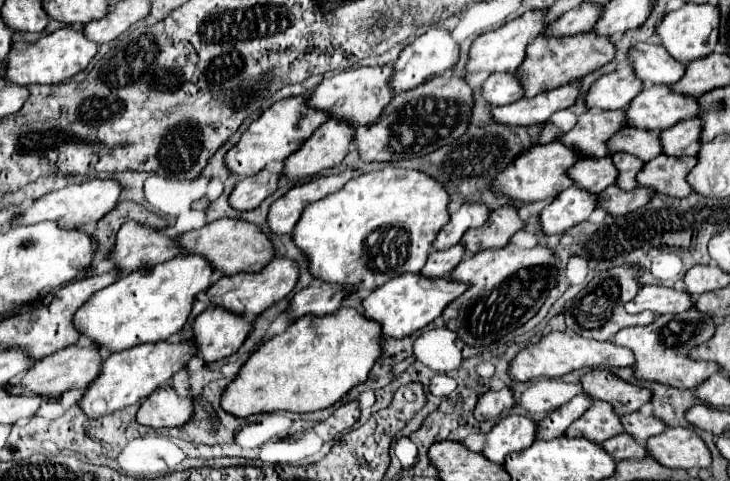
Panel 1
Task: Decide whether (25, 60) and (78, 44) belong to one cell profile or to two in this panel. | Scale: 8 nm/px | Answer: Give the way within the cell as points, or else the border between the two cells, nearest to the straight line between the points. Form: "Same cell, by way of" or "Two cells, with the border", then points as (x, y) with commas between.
Same cell, by way of (50, 56)

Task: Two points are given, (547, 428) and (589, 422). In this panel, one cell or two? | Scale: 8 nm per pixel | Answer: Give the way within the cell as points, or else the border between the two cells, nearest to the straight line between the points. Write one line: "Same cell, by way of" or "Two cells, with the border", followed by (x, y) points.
Two cells, with the border (564, 436), (566, 429), (590, 408), (593, 400)

